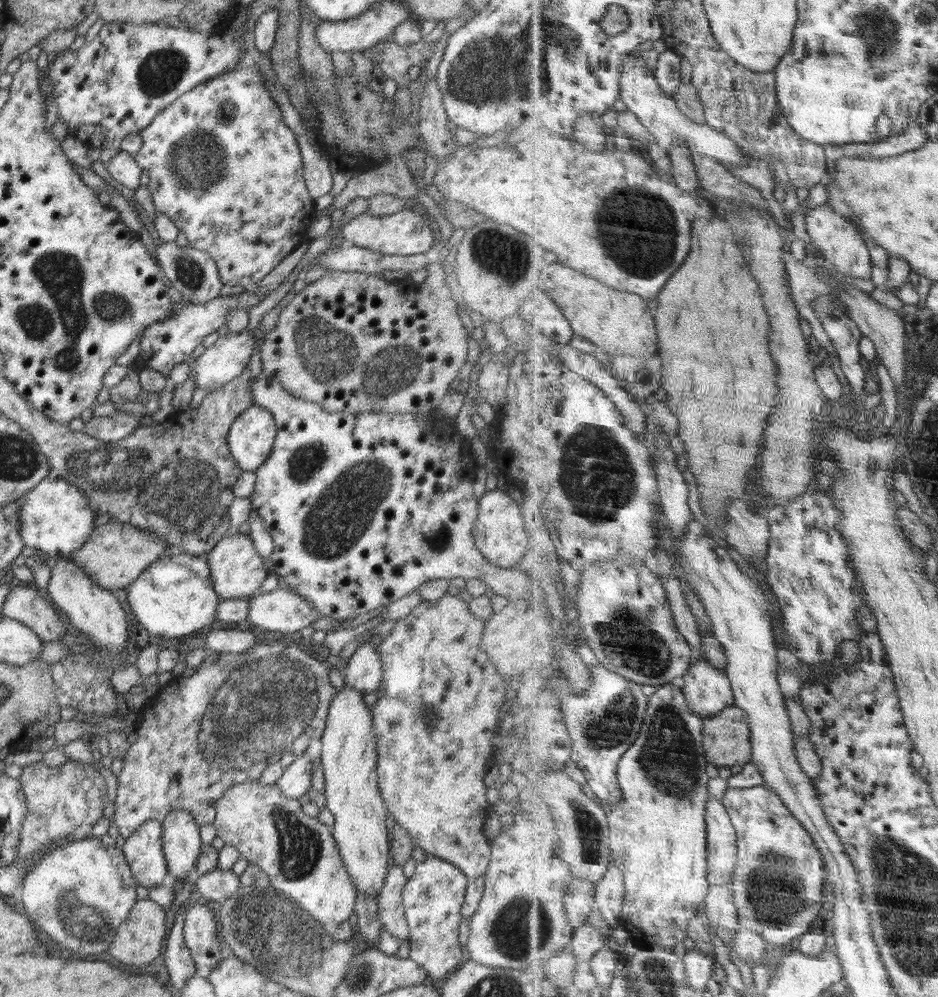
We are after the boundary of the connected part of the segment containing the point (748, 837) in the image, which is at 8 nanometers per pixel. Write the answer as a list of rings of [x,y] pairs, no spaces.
[[[768,785],[747,789],[728,788],[722,801],[733,818],[739,836],[739,861],[735,866],[732,887],[740,923],[745,929],[759,932],[776,951],[778,944],[790,944],[808,934],[812,922],[824,908],[828,872],[823,852],[814,842],[807,826],[797,819],[784,799]]]

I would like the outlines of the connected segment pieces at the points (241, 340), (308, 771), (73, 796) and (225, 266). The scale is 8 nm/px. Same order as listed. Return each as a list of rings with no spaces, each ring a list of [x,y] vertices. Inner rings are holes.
[[[228,331],[225,335],[219,335],[217,342],[208,346],[204,354],[190,361],[190,376],[196,378],[197,387],[211,393],[240,376],[256,346],[256,332]]]
[[[304,752],[298,755],[282,773],[275,785],[284,796],[298,801],[300,796],[311,790],[312,774],[314,774],[312,761],[310,754]]]
[[[70,759],[60,766],[51,767],[44,761],[38,761],[24,766],[18,779],[26,797],[27,811],[18,837],[15,862],[23,866],[25,874],[44,853],[56,848],[53,846],[54,843],[61,846],[67,843],[65,839],[68,838],[69,843],[94,838],[94,824],[102,818],[108,798],[104,777],[91,763]],[[36,853],[40,853],[41,856],[35,858]]]
[[[258,65],[244,67],[239,72],[220,74],[202,84],[198,84],[189,92],[176,98],[170,106],[164,108],[160,114],[151,120],[151,124],[139,134],[142,147],[135,155],[135,161],[141,170],[148,170],[150,182],[148,192],[152,197],[157,214],[164,214],[186,234],[189,246],[208,253],[216,263],[220,280],[229,289],[232,286],[244,286],[247,290],[254,288],[275,266],[278,266],[296,247],[308,239],[307,230],[316,218],[315,202],[310,198],[308,187],[303,177],[303,164],[296,135],[284,125],[280,108],[272,101],[270,91],[266,89],[266,76]]]

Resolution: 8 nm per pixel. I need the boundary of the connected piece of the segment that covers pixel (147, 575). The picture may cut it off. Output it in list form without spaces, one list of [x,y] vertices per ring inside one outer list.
[[[168,548],[162,555],[140,574],[138,580],[132,583],[128,592],[128,602],[134,617],[150,634],[158,634],[158,638],[168,636],[168,638],[180,638],[192,632],[198,632],[202,628],[216,621],[216,607],[219,604],[219,597],[212,588],[209,568],[206,561],[200,557],[192,557],[182,551],[175,551]]]

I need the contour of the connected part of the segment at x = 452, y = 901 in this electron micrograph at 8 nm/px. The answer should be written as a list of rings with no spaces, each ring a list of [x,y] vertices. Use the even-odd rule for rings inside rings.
[[[433,854],[415,866],[402,891],[402,904],[410,929],[409,959],[420,965],[434,981],[446,978],[462,962],[458,926],[462,922],[461,906],[465,901],[468,877],[451,862]]]

